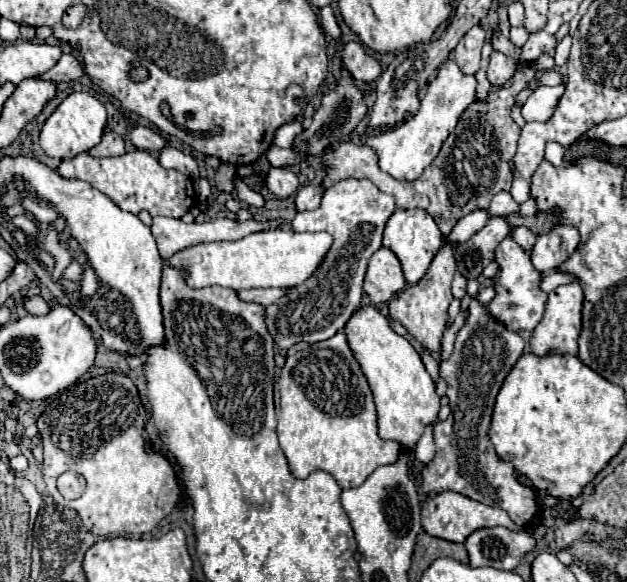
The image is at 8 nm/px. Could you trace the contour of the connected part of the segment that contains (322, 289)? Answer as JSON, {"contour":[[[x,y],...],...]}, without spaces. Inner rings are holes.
{"contour":[[[346,178],[334,182],[326,190],[320,208],[296,214],[292,222],[296,232],[326,230],[334,236],[334,244],[314,276],[302,286],[290,288],[286,298],[280,298],[274,306],[266,306],[266,324],[278,348],[286,350],[298,342],[314,344],[328,340],[346,326],[348,318],[360,306],[366,264],[374,250],[382,246],[384,226],[395,209],[394,198],[380,192],[370,180]]]}

